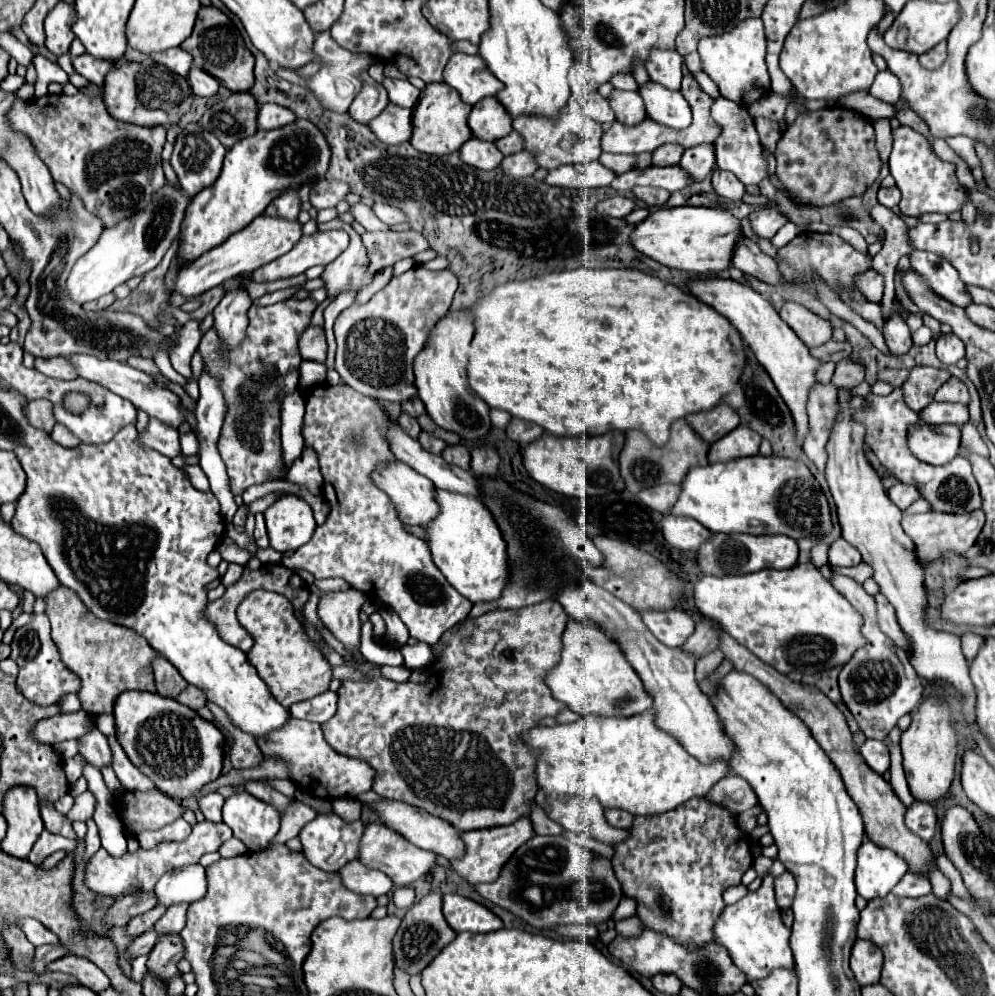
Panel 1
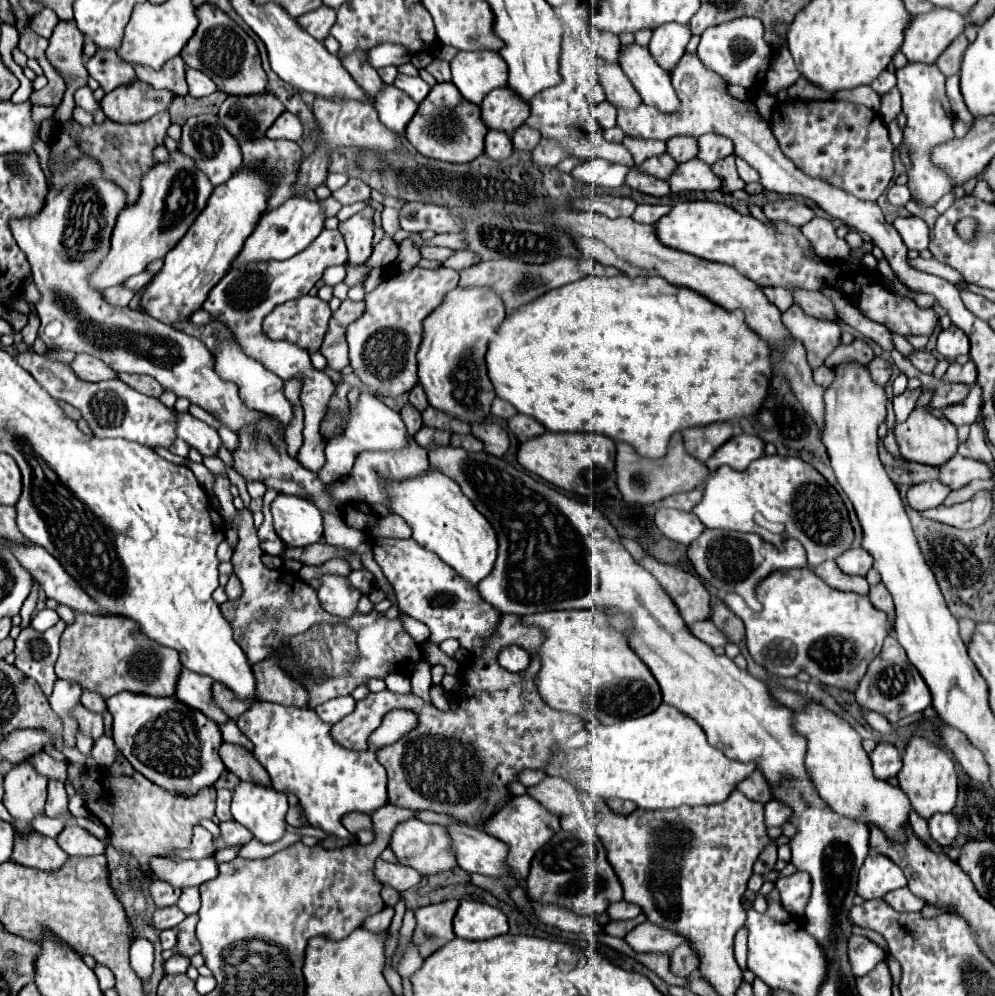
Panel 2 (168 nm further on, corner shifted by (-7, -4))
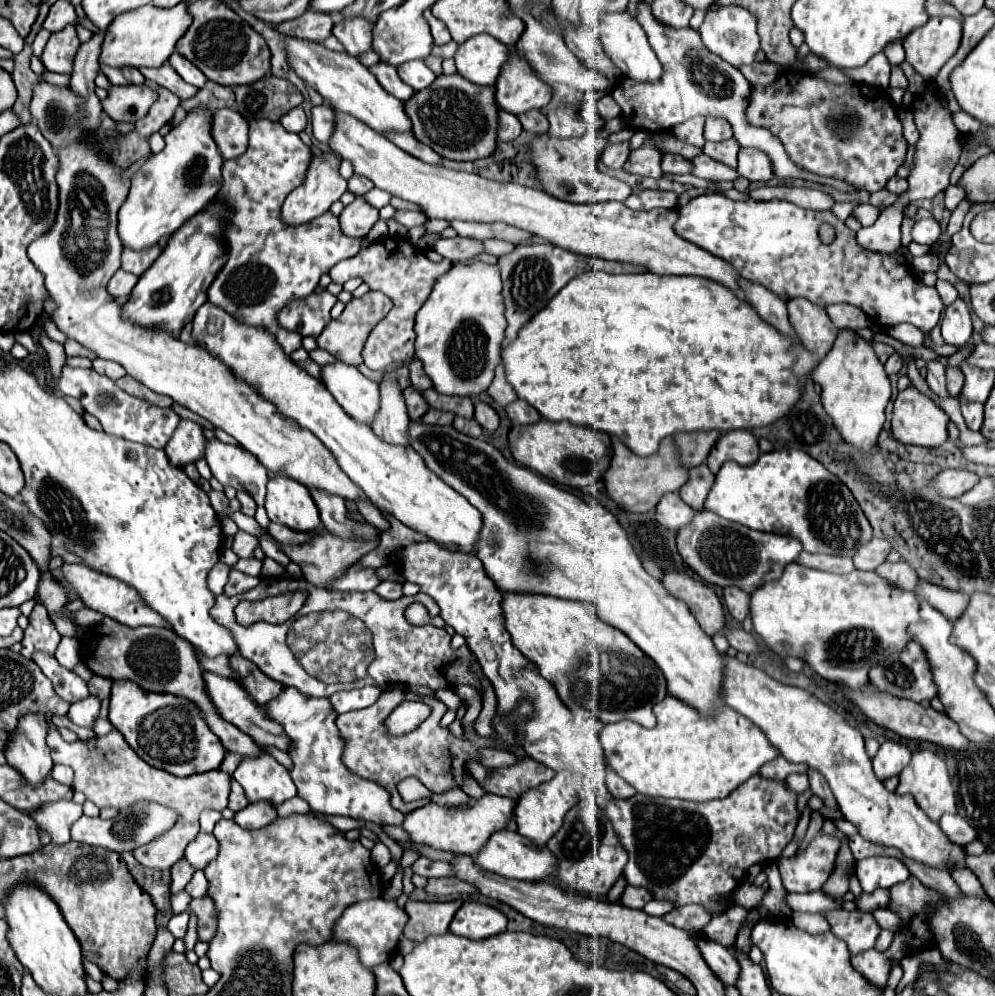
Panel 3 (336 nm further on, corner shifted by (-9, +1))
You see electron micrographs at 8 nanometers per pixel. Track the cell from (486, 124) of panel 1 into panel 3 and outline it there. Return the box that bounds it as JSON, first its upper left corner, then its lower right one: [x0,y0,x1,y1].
[497,49,551,115]

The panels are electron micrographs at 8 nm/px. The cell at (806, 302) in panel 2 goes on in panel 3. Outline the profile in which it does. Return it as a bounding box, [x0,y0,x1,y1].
[825,303,869,331]

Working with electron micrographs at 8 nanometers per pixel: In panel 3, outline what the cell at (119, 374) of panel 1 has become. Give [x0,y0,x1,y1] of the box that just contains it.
[205,441,267,505]

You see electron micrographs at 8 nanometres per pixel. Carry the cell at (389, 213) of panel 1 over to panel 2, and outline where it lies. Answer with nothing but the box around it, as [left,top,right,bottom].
[399,202,461,234]

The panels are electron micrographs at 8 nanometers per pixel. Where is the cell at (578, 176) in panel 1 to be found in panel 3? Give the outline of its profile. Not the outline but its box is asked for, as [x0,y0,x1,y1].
[601,141,629,167]

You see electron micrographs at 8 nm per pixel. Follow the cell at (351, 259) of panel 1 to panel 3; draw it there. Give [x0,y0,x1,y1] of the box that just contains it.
[339,197,379,237]

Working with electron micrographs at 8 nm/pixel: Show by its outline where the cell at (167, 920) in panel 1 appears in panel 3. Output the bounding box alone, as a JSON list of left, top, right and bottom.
[185,871,209,899]

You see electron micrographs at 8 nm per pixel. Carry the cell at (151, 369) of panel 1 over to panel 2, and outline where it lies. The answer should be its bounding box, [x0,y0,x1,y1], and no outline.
[119,372,163,398]

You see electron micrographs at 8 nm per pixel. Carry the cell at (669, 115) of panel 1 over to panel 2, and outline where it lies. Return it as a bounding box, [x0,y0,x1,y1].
[619,44,681,114]

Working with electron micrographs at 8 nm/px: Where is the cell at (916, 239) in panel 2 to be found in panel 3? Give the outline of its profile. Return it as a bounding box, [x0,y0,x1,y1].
[913,219,941,245]

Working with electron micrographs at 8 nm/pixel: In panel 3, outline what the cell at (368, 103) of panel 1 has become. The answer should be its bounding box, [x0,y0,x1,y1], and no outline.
[333,17,373,57]

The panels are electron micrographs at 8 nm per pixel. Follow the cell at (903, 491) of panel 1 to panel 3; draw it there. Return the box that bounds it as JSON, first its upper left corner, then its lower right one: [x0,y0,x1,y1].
[933,469,979,497]

